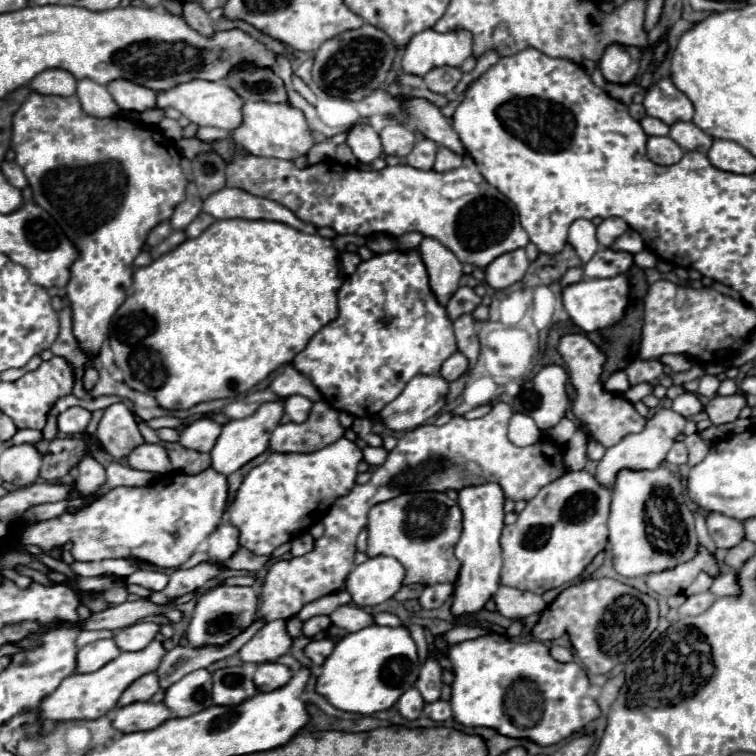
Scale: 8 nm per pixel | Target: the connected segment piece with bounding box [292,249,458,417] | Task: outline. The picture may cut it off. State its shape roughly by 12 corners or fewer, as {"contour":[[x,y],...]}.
{"contour":[[420,253],[362,261],[292,367],[374,417],[456,351]]}

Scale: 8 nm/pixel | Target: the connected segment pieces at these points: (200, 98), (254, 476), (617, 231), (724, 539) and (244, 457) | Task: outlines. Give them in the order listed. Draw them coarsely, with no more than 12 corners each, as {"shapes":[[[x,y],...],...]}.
{"shapes":[[[220,81],[158,91],[140,113],[156,125],[168,107],[196,125],[236,129],[240,97]],[[346,437],[270,453],[226,519],[254,555],[308,531],[356,485]],[[620,217],[598,225],[598,243],[610,247],[628,223]],[[720,513],[706,523],[718,549],[736,547],[746,537],[744,525]],[[268,401],[228,421],[210,451],[230,475],[268,449],[284,403]]]}

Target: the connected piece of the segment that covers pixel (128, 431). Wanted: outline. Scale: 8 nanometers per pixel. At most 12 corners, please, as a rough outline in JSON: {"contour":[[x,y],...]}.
{"contour":[[124,403],[104,411],[96,431],[116,459],[144,443]]}

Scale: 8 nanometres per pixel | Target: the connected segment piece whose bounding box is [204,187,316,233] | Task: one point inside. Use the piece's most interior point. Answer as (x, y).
(227, 203)

